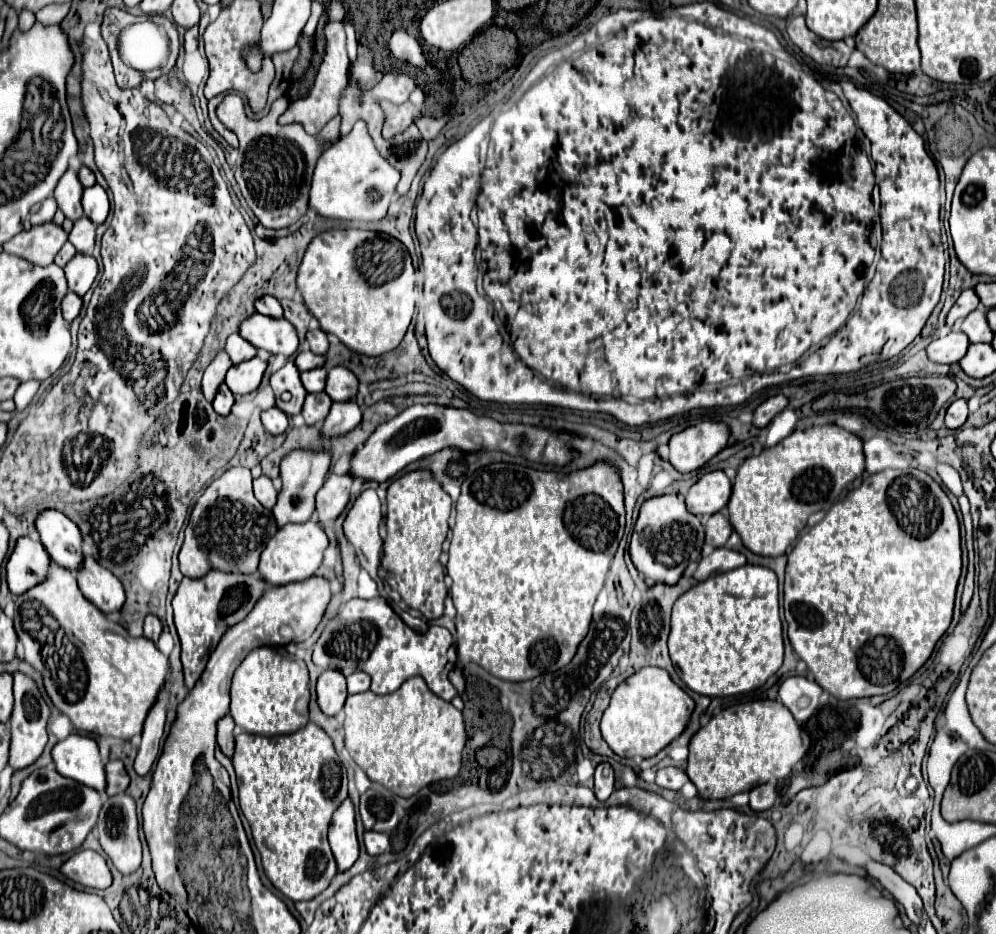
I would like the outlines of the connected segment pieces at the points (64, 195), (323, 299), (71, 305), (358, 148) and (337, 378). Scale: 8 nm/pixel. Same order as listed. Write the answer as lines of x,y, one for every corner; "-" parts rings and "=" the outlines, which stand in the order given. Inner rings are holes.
68,170
54,190
54,200
68,220
78,220
80,216
84,216
80,208
80,194
82,184
78,182
78,174
74,170
=
352,228
322,232
310,242
296,282
308,310
318,318
322,330
338,336
350,350
366,356
380,356
394,350
402,342
416,306
416,276
412,258
406,246
388,234
=
68,292
62,300
62,316
64,320
72,322
78,314
80,314
80,306
82,306
82,298
76,296
74,292
=
360,120
350,134
342,136
320,156
310,188
310,208
326,218
380,220
388,212
398,180
400,172
376,150
364,120
=
332,368
326,380
326,394
334,402
346,402
358,394
358,378
348,368

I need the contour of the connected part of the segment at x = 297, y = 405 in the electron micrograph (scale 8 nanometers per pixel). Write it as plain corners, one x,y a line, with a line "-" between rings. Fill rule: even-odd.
288,362
286,366
282,366
278,372
274,372
270,376
270,386
276,394
276,408
280,408
282,412
286,412
288,416
294,416
302,410
304,398
306,398
306,390
300,382
300,372
296,368
294,362
-
282,392
290,392
292,398
288,402
284,402
280,396

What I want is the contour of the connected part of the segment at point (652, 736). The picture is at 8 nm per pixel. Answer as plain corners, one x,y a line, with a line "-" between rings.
650,666
638,670
614,690
610,706
602,716
600,730
608,746
618,756
652,758
686,730
692,710
694,700
676,682
672,682
670,674
662,668

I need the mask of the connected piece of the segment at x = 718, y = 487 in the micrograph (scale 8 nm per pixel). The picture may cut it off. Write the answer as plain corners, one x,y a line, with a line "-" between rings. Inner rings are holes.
714,470
704,474
688,492
686,506
692,514
704,516
704,514
716,514
722,510
732,494
732,482
722,470

